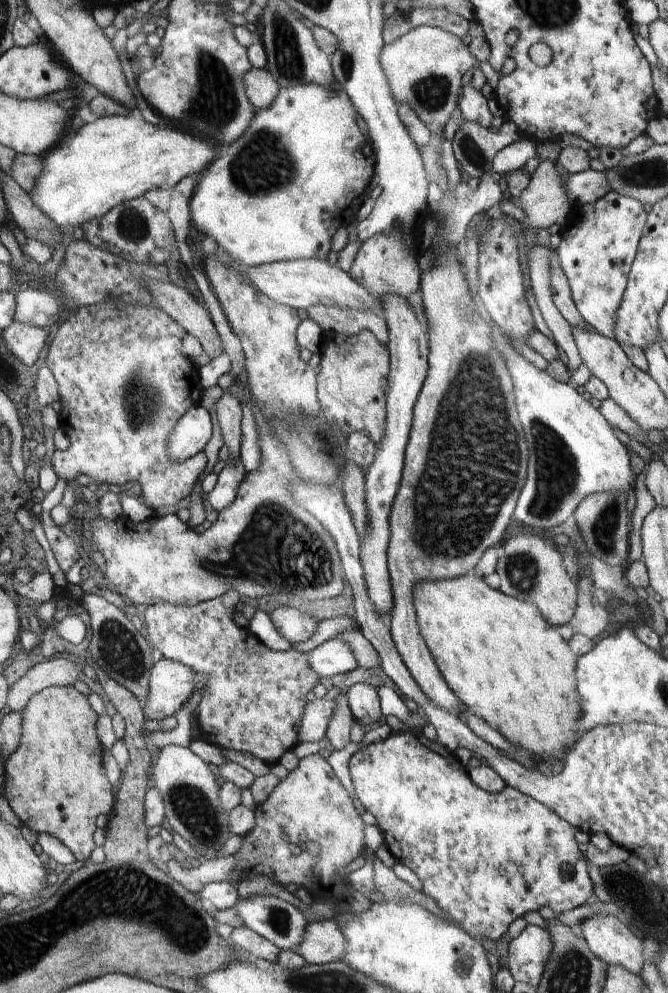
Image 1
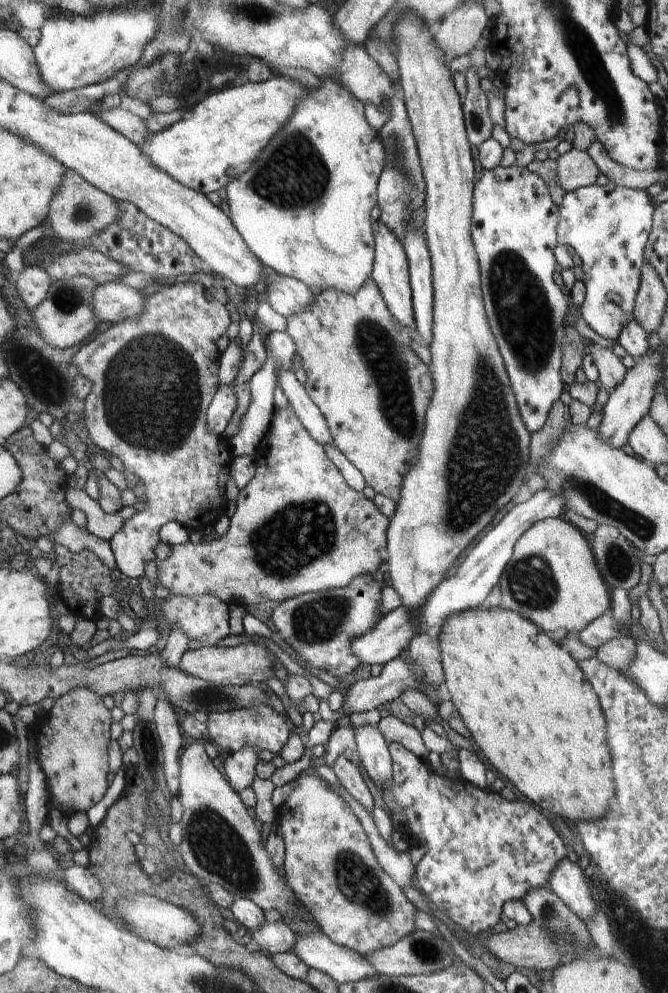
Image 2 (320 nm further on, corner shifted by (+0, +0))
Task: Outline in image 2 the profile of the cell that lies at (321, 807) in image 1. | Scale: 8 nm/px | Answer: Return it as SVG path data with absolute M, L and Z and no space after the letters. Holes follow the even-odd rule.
M312 768L305 770L306 776L299 778L294 784L294 789L289 797L283 802L277 809L277 820L282 830L282 838L285 844L285 859L284 870L285 877L289 882L290 888L294 891L297 900L304 906L305 910L314 918L316 924L318 924L320 930L328 937L332 942L339 944L340 946L355 950L357 953L367 957L378 950L379 948L389 947L395 945L398 941L401 941L406 935L412 934L417 928L414 925L414 916L416 916L417 908L406 898L403 890L395 883L395 880L390 878L390 875L380 866L374 851L372 850L368 835L363 829L362 824L354 811L348 806L345 800L340 798L336 791L333 791L327 782L322 780L317 775L311 774Z

